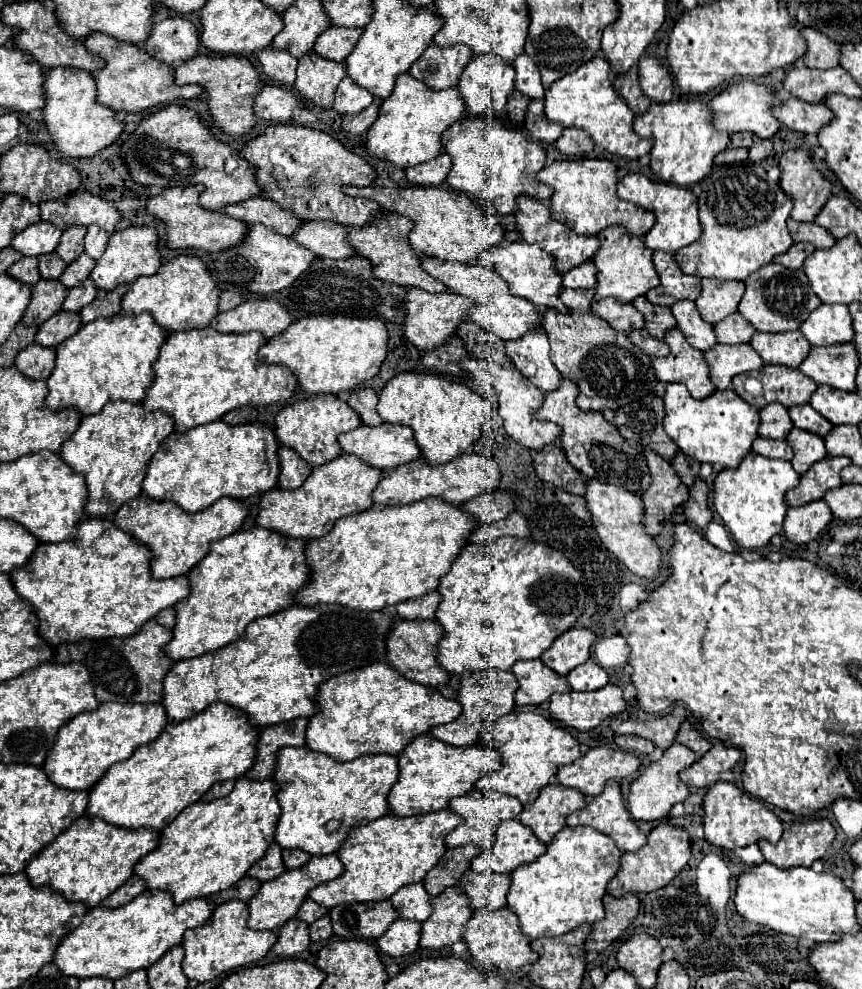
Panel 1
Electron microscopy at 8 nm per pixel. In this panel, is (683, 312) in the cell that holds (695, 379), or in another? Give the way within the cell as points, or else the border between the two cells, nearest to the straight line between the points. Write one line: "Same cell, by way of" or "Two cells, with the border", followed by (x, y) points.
Two cells, with the border (677, 327), (688, 341), (688, 344), (701, 350), (703, 353)

